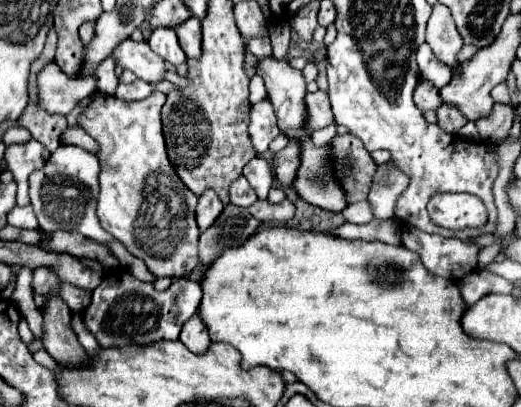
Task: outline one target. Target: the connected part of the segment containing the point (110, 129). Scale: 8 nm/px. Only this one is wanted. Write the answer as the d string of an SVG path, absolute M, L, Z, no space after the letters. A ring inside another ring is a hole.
M155 91L151 97L141 101L121 101L117 97L97 97L93 99L81 115L81 127L99 143L99 205L97 217L101 227L121 241L129 253L143 259L147 269L157 277L185 277L197 263L197 241L199 229L195 223L197 197L181 185L175 169L171 167L165 153L165 139L161 131L161 107L165 95Z

